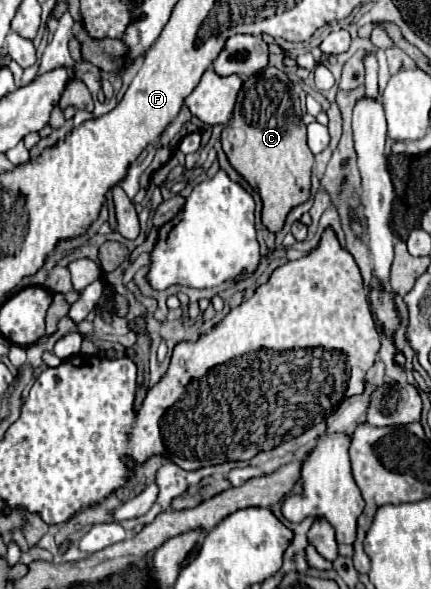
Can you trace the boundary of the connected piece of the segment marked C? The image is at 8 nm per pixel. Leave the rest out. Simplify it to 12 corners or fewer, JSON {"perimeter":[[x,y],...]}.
{"perimeter":[[288,75],[244,81],[222,131],[270,233],[310,199],[314,155]]}

